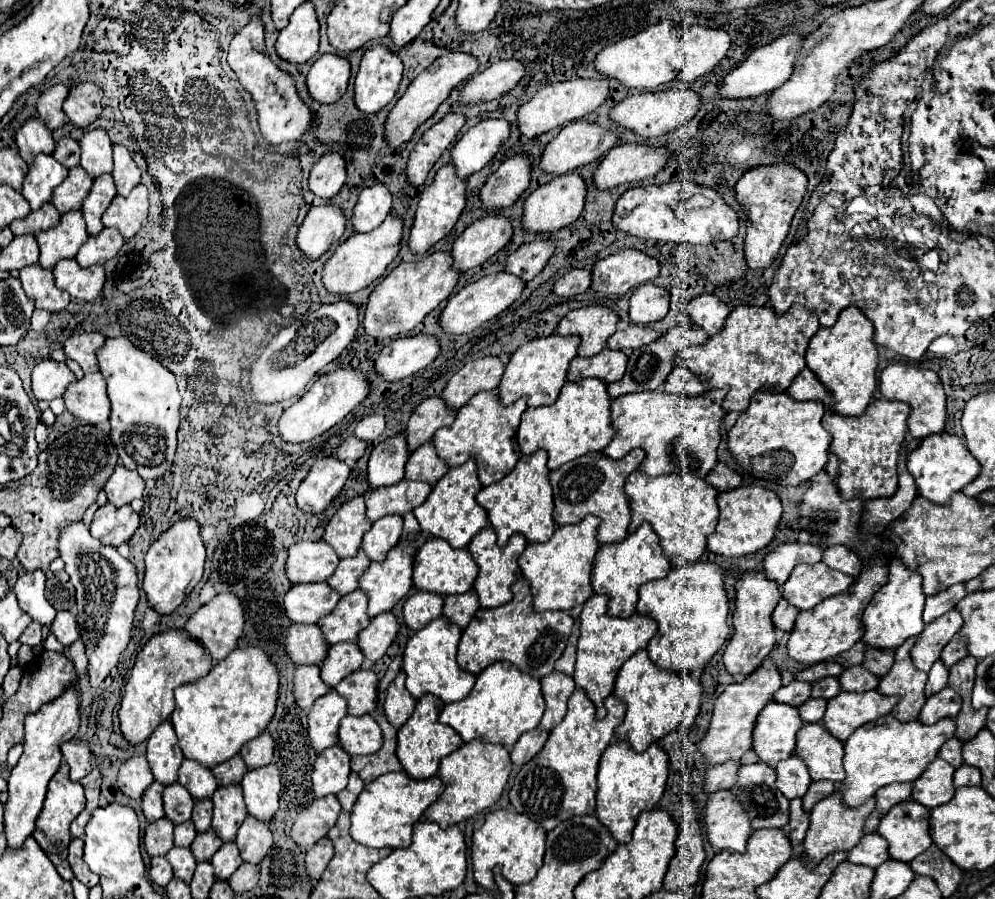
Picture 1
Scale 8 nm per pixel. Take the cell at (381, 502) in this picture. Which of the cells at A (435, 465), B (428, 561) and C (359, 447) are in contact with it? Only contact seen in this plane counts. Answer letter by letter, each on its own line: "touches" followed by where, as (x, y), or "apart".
A: touches (419, 480)
B: apart
C: apart

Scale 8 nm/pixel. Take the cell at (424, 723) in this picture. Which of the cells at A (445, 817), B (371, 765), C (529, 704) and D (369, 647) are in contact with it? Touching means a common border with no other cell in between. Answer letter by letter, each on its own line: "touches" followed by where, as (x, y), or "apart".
A: touches (448, 754)
B: touches (395, 751)
C: touches (449, 725)
D: apart

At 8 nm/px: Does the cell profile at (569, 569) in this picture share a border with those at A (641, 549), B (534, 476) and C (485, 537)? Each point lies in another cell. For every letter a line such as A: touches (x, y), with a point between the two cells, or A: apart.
A: touches (592, 570)
B: touches (546, 540)
C: touches (518, 562)

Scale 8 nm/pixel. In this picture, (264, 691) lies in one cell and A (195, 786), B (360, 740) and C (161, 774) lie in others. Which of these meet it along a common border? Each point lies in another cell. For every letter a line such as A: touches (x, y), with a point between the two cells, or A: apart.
A: touches (198, 761)
B: apart
C: touches (176, 738)

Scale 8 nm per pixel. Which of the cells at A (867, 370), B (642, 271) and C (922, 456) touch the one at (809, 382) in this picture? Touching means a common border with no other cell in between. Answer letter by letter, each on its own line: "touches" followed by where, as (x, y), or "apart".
A: touches (823, 384)
B: apart
C: apart

